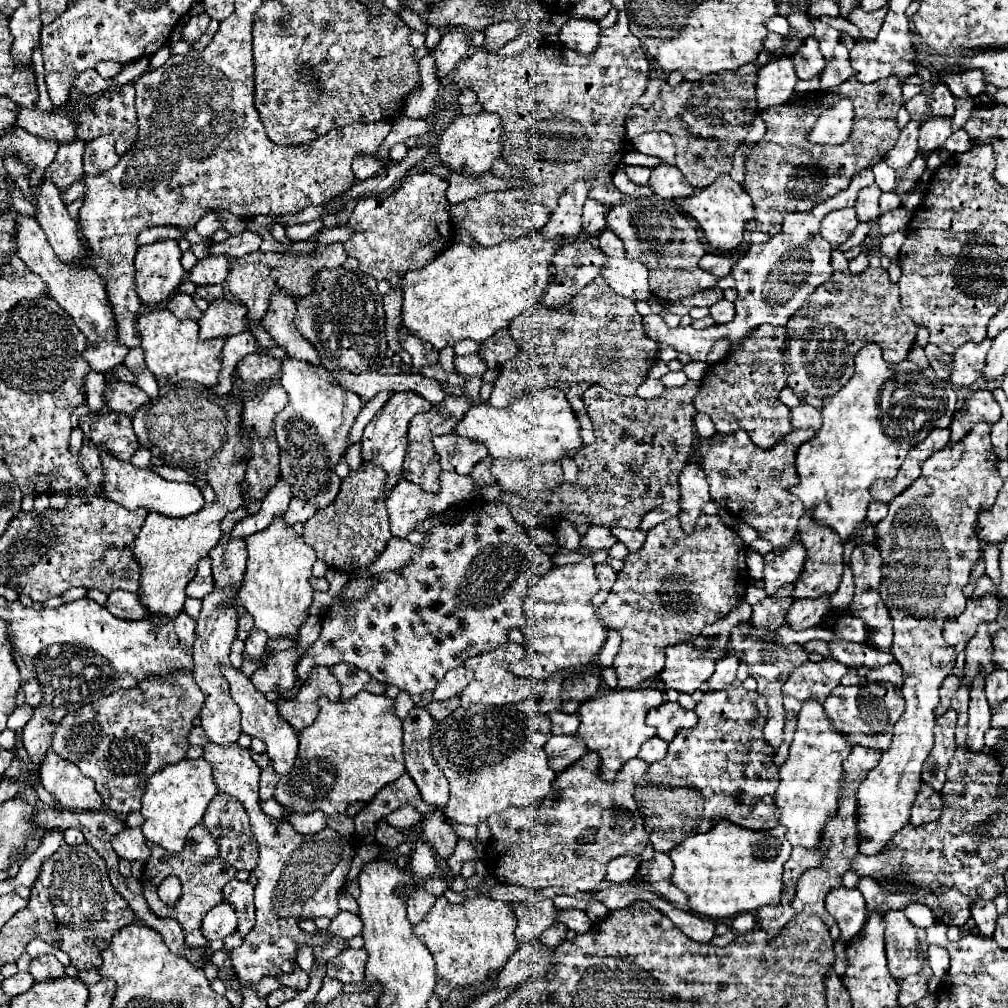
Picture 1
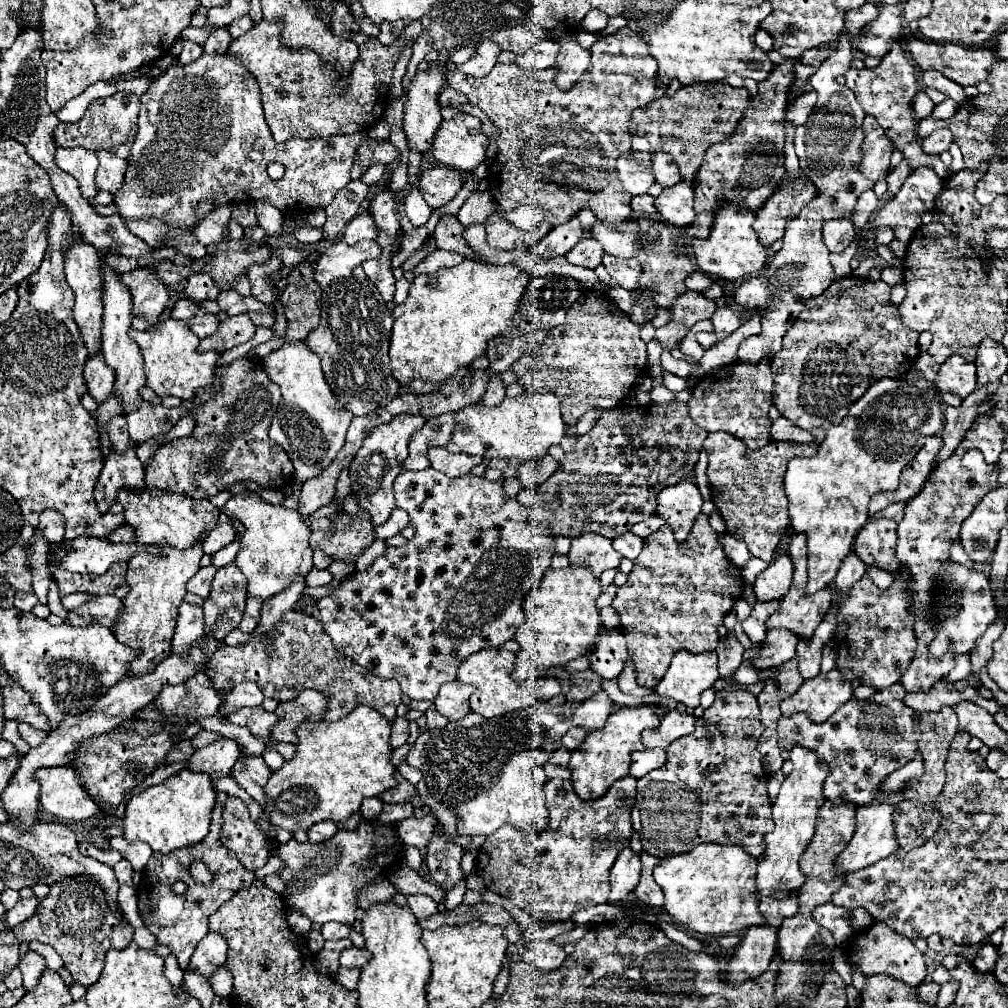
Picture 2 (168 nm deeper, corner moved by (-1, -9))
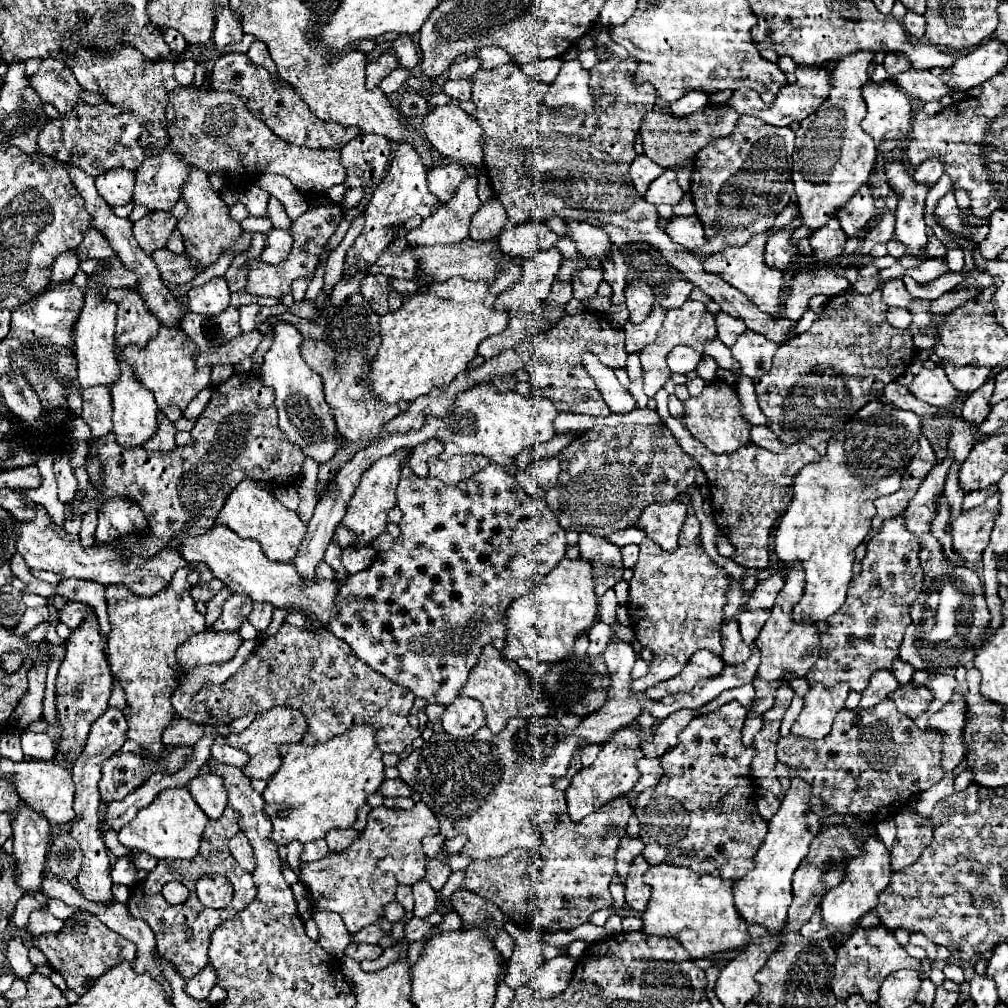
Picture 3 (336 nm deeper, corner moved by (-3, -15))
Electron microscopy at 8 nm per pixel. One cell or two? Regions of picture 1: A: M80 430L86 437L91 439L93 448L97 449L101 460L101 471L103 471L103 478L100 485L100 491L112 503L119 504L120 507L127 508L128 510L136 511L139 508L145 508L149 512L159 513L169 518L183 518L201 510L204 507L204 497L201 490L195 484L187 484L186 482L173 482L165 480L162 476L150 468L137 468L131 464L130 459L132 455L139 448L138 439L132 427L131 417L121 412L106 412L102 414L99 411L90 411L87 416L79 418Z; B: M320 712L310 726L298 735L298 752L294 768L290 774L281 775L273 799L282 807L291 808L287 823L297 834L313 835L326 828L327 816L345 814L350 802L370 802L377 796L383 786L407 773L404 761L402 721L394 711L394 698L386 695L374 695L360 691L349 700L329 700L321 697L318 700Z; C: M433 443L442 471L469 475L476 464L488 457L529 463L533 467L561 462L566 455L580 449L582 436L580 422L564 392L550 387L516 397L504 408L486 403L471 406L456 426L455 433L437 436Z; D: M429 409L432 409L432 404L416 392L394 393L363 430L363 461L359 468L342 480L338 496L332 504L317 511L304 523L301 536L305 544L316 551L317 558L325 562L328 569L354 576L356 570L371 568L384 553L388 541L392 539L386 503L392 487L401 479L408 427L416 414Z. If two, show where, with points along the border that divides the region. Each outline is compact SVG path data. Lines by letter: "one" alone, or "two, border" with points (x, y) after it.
A: two, border (93, 444), (100, 443), (121, 459), (129, 461)
B: two, border (292, 812), (308, 813), (319, 809), (327, 815)
C: two, border (455, 433), (481, 441), (487, 449), (489, 456)
D: two, border (363, 462), (378, 464), (386, 472), (387, 478), (384, 482), (384, 489), (388, 493)

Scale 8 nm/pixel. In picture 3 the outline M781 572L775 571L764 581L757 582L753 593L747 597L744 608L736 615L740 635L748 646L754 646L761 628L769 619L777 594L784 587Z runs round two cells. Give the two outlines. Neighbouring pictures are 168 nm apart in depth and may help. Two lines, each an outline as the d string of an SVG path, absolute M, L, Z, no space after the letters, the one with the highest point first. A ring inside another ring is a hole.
M775 571L770 577L764 579L764 581L757 582L751 596L747 597L746 604L744 604L744 610L759 610L773 608L775 599L782 587L784 587L784 578L781 574L782 571Z
M759 609L759 610L744 610L736 615L736 619L739 625L740 635L743 638L743 642L748 646L754 646L761 628L769 619L771 610Z

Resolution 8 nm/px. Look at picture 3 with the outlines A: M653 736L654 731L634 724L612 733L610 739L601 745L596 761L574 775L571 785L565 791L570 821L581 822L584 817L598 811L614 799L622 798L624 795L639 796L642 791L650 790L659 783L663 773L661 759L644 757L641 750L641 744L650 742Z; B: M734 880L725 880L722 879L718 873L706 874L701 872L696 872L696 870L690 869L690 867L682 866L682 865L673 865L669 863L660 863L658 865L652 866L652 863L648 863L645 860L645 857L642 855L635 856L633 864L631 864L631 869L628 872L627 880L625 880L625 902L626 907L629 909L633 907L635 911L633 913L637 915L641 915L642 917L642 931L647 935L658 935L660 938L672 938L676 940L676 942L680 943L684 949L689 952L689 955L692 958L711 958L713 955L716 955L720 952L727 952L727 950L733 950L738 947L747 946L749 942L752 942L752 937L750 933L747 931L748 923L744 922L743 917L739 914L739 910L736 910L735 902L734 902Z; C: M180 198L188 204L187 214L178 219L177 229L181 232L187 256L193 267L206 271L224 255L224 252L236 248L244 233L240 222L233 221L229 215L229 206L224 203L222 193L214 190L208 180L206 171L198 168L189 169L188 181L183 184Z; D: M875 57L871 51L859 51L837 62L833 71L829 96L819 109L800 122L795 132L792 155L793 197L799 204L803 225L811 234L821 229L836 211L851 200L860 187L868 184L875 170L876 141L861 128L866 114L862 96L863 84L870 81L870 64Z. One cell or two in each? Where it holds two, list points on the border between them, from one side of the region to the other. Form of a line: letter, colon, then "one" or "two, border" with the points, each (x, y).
A: two, border (643, 757), (636, 762), (639, 777), (632, 787), (632, 794)
B: two, border (651, 865), (643, 875), (643, 880), (651, 888), (651, 892), (641, 915)
C: one
D: one

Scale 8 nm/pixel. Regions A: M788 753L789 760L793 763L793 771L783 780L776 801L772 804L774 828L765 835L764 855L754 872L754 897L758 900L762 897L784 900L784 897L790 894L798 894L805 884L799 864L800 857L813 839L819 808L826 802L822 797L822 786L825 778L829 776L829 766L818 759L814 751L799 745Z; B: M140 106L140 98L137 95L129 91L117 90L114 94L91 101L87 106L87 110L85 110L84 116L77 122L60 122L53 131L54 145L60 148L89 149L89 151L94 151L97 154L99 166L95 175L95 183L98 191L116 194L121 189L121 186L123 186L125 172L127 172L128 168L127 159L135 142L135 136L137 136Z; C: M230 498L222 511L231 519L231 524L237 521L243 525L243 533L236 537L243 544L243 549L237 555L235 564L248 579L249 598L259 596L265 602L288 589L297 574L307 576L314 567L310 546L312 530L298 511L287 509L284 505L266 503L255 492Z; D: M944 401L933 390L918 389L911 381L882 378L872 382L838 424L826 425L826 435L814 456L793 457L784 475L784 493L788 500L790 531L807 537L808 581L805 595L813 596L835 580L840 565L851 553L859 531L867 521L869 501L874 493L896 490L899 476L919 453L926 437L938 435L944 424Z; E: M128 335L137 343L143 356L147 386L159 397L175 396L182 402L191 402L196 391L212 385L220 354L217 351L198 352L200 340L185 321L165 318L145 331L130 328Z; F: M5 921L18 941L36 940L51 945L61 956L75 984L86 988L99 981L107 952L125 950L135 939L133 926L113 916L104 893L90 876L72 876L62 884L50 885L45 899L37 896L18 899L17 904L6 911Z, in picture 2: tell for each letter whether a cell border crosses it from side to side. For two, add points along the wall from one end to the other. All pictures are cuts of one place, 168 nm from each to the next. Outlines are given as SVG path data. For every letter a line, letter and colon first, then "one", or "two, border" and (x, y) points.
A: one
B: two, border (97, 154), (100, 151), (109, 151), (126, 160)
C: one
D: one
E: one
F: two, border (40, 899), (32, 916), (11, 929)

